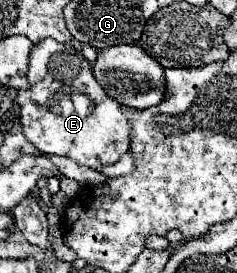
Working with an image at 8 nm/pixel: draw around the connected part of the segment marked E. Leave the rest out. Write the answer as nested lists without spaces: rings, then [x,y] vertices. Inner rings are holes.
[[[46,38],[42,43],[36,43],[30,51],[30,67],[28,67],[28,83],[30,89],[18,91],[20,117],[22,117],[22,133],[26,139],[42,153],[48,155],[64,155],[74,159],[80,165],[90,169],[98,169],[104,165],[112,165],[120,159],[122,153],[130,147],[130,123],[126,123],[120,105],[104,93],[90,71],[90,63],[81,52],[70,54],[67,47],[54,39]]]

